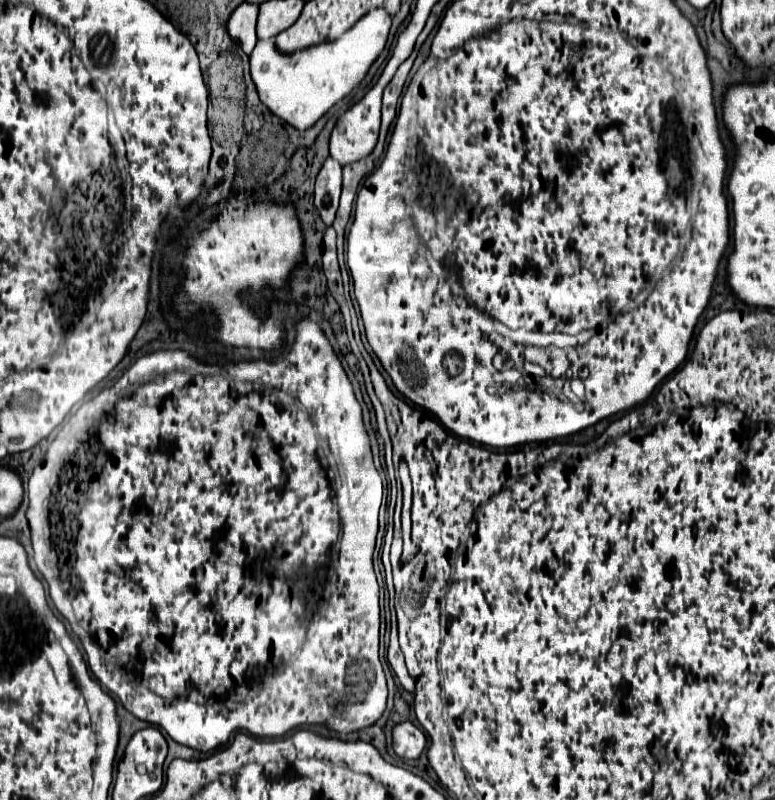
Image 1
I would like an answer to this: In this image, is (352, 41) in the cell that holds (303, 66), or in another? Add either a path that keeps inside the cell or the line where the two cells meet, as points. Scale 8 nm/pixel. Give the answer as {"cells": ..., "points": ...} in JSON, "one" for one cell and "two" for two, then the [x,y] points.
{"cells":"one","points":[[308,66]]}

